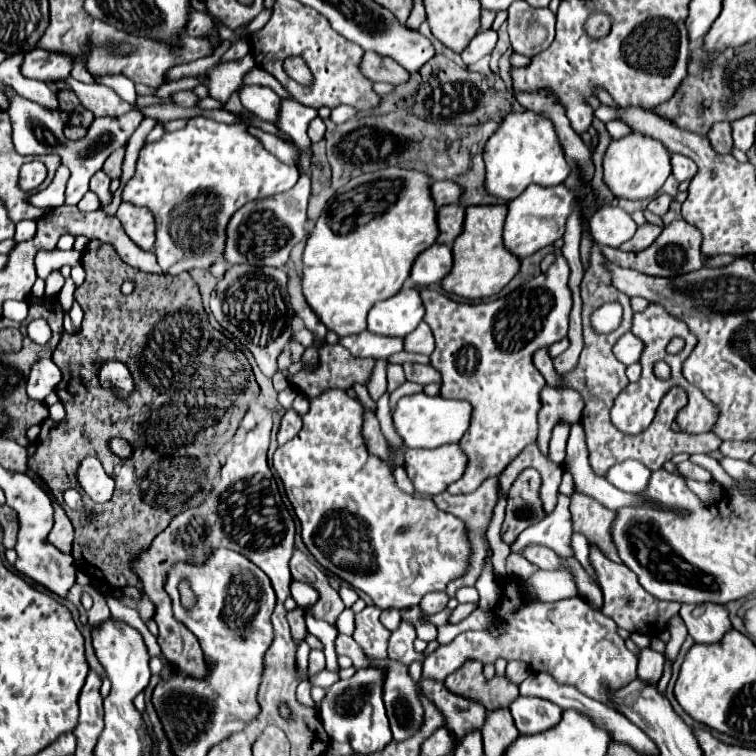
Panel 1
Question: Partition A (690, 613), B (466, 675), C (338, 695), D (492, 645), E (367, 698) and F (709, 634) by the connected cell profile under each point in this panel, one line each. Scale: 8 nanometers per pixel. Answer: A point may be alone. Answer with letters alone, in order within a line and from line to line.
A F
B
C E
D

